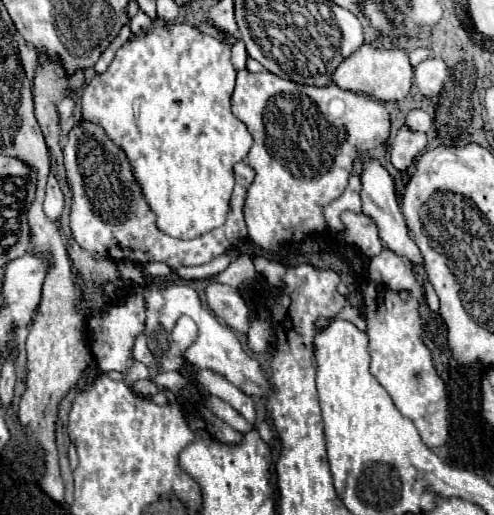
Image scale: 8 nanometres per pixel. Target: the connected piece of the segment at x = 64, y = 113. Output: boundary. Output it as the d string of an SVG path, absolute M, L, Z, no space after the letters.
M64 97L64 99L60 101L60 105L58 105L58 115L60 115L60 121L66 121L66 119L72 115L74 107L76 107L74 99L72 99L72 97Z

